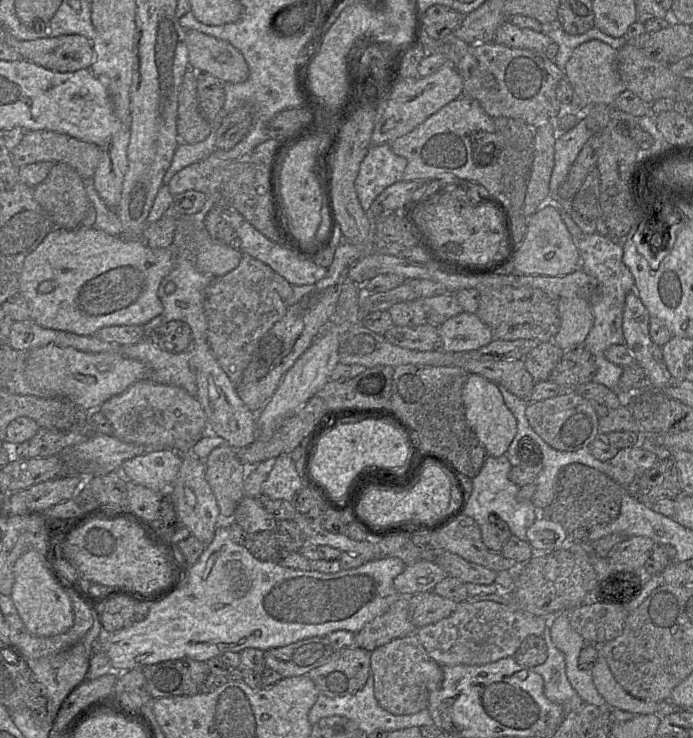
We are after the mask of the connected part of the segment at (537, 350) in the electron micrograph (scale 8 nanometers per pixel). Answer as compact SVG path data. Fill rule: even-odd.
M553 341L536 344L523 358L524 366L534 382L546 381L560 357L563 350Z

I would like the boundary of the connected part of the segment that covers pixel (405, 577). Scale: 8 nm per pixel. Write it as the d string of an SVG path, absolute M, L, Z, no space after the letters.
M419 559L406 568L393 581L394 588L400 596L433 591L437 583L446 578L448 573L435 563Z

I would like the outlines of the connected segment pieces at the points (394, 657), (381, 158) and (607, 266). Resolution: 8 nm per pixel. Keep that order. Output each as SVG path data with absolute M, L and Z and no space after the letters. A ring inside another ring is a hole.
M416 632L375 648L370 657L374 695L384 710L394 715L408 715L428 709L430 695L443 681L443 669L427 653Z
M389 144L371 146L360 164L358 175L355 179L355 190L363 210L369 210L372 202L387 187L401 181L406 168L407 160L394 153Z
M558 209L562 220L570 232L574 244L580 255L580 268L588 275L593 276L598 282L598 290L591 303L594 315L594 324L584 341L584 347L589 350L596 364L596 372L593 381L616 389L616 385L622 375L623 367L608 361L604 355L605 350L614 344L624 343L623 313L626 296L635 290L635 280L629 268L623 262L623 246L626 238L615 238L612 242L609 238L598 233L588 234L583 232L564 209Z

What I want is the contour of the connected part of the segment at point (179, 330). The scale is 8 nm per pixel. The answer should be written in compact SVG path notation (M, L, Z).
M170 321L153 328L148 338L161 349L171 353L190 350L193 334L190 326L183 321Z

